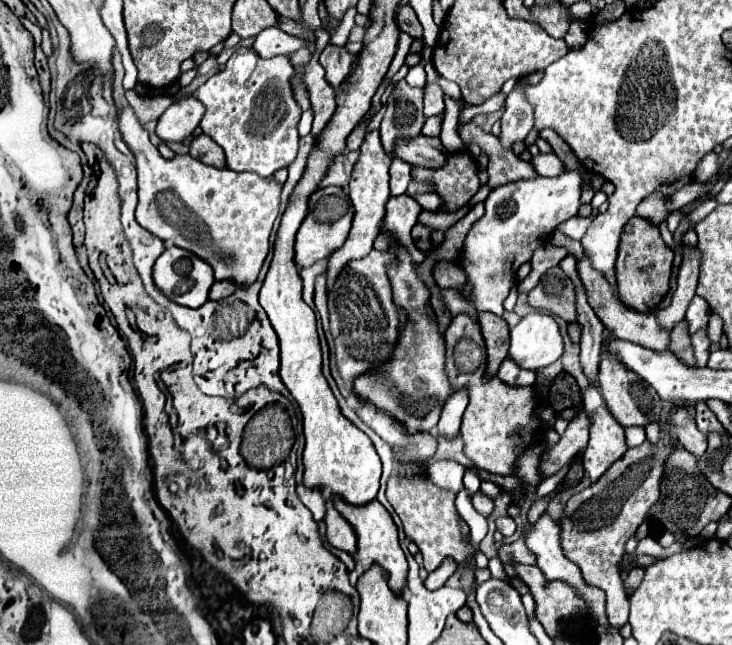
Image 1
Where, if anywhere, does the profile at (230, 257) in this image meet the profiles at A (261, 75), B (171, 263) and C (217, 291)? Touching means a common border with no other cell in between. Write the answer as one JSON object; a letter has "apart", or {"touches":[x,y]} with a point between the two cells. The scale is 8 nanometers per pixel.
{"A":{"touches":[249,171]},"B":{"touches":[197,256]},"C":{"touches":[229,279]}}

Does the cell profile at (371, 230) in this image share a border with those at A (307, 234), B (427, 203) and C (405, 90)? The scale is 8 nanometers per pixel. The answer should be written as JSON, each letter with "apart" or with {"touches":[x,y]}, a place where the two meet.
{"A":{"touches":[351,225]},"B":"apart","C":{"touches":[382,146]}}

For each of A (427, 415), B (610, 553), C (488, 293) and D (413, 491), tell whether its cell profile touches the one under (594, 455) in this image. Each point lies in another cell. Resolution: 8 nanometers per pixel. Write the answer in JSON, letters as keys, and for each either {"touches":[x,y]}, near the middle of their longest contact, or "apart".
{"A":"apart","B":{"touches":[611,465]},"C":"apart","D":"apart"}

